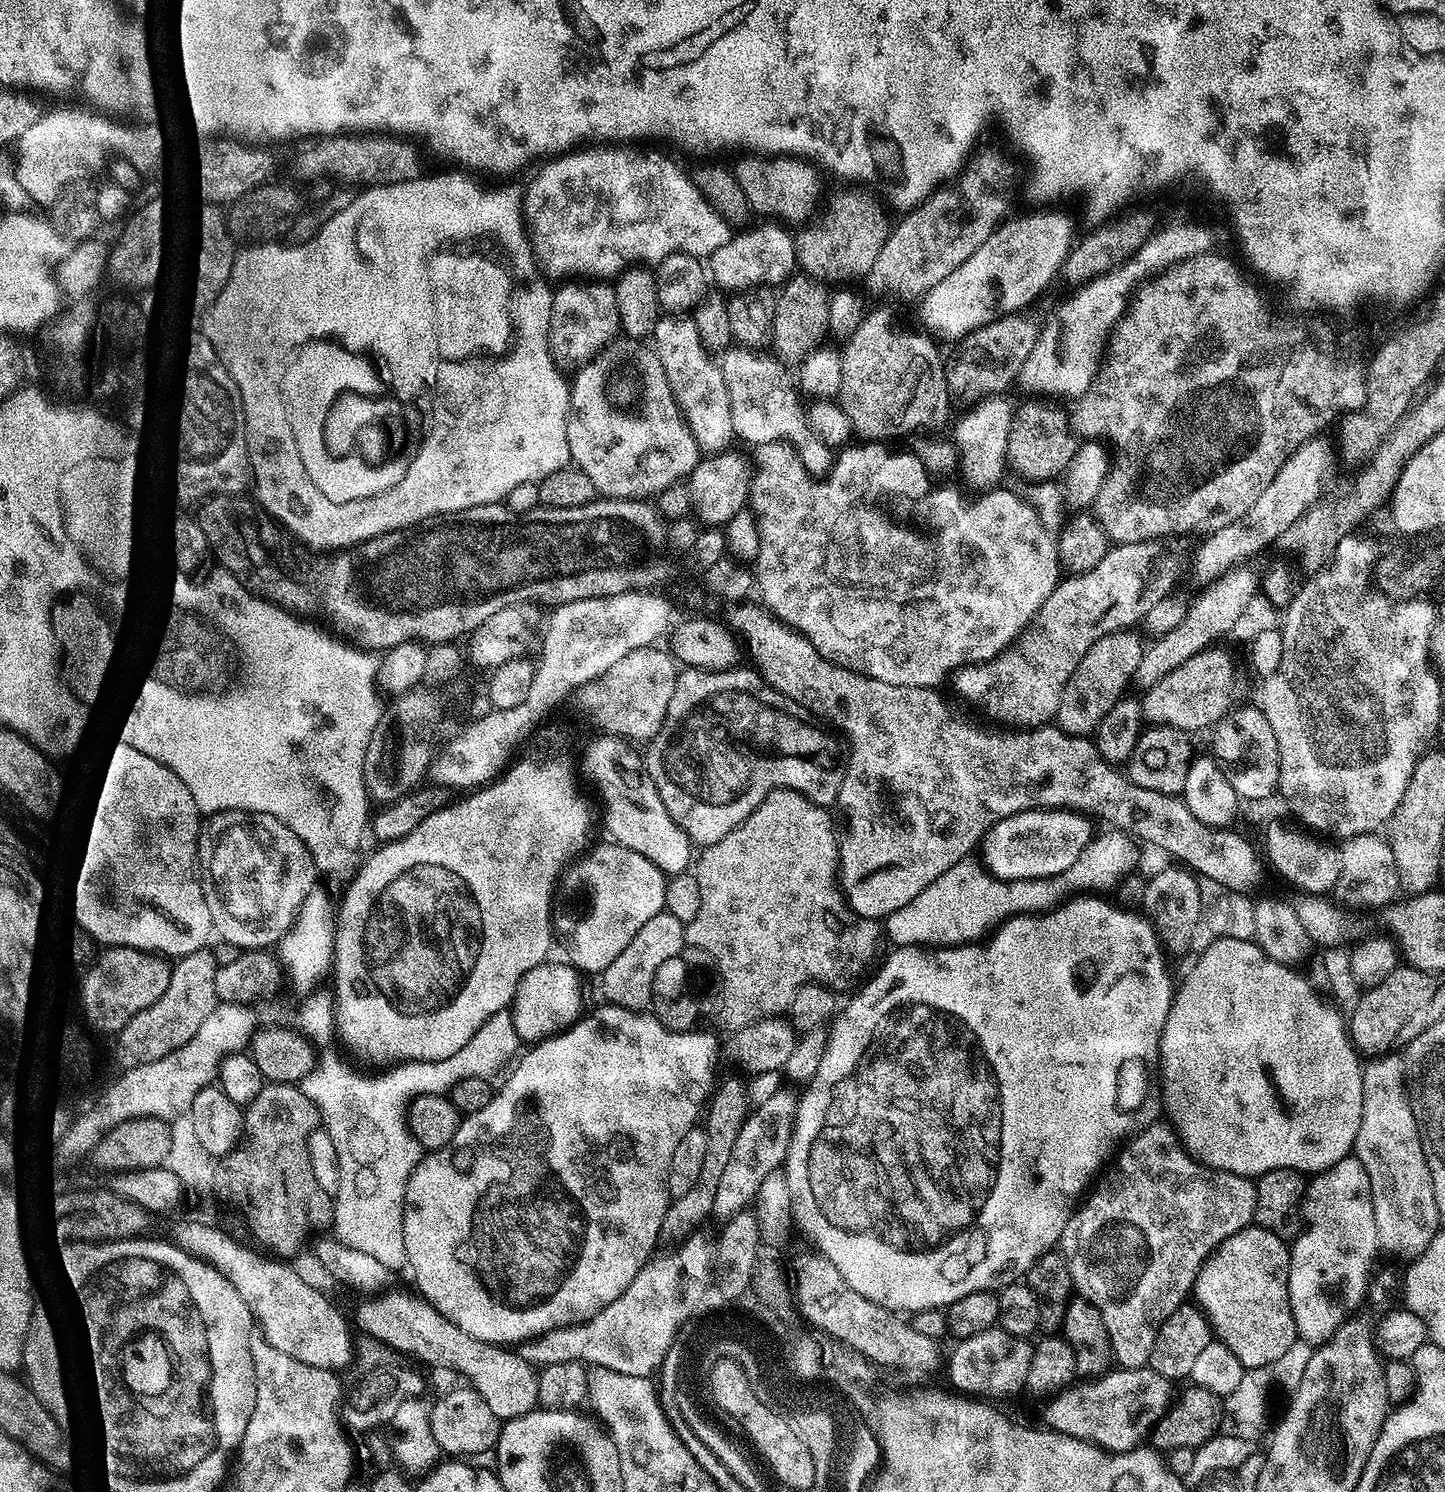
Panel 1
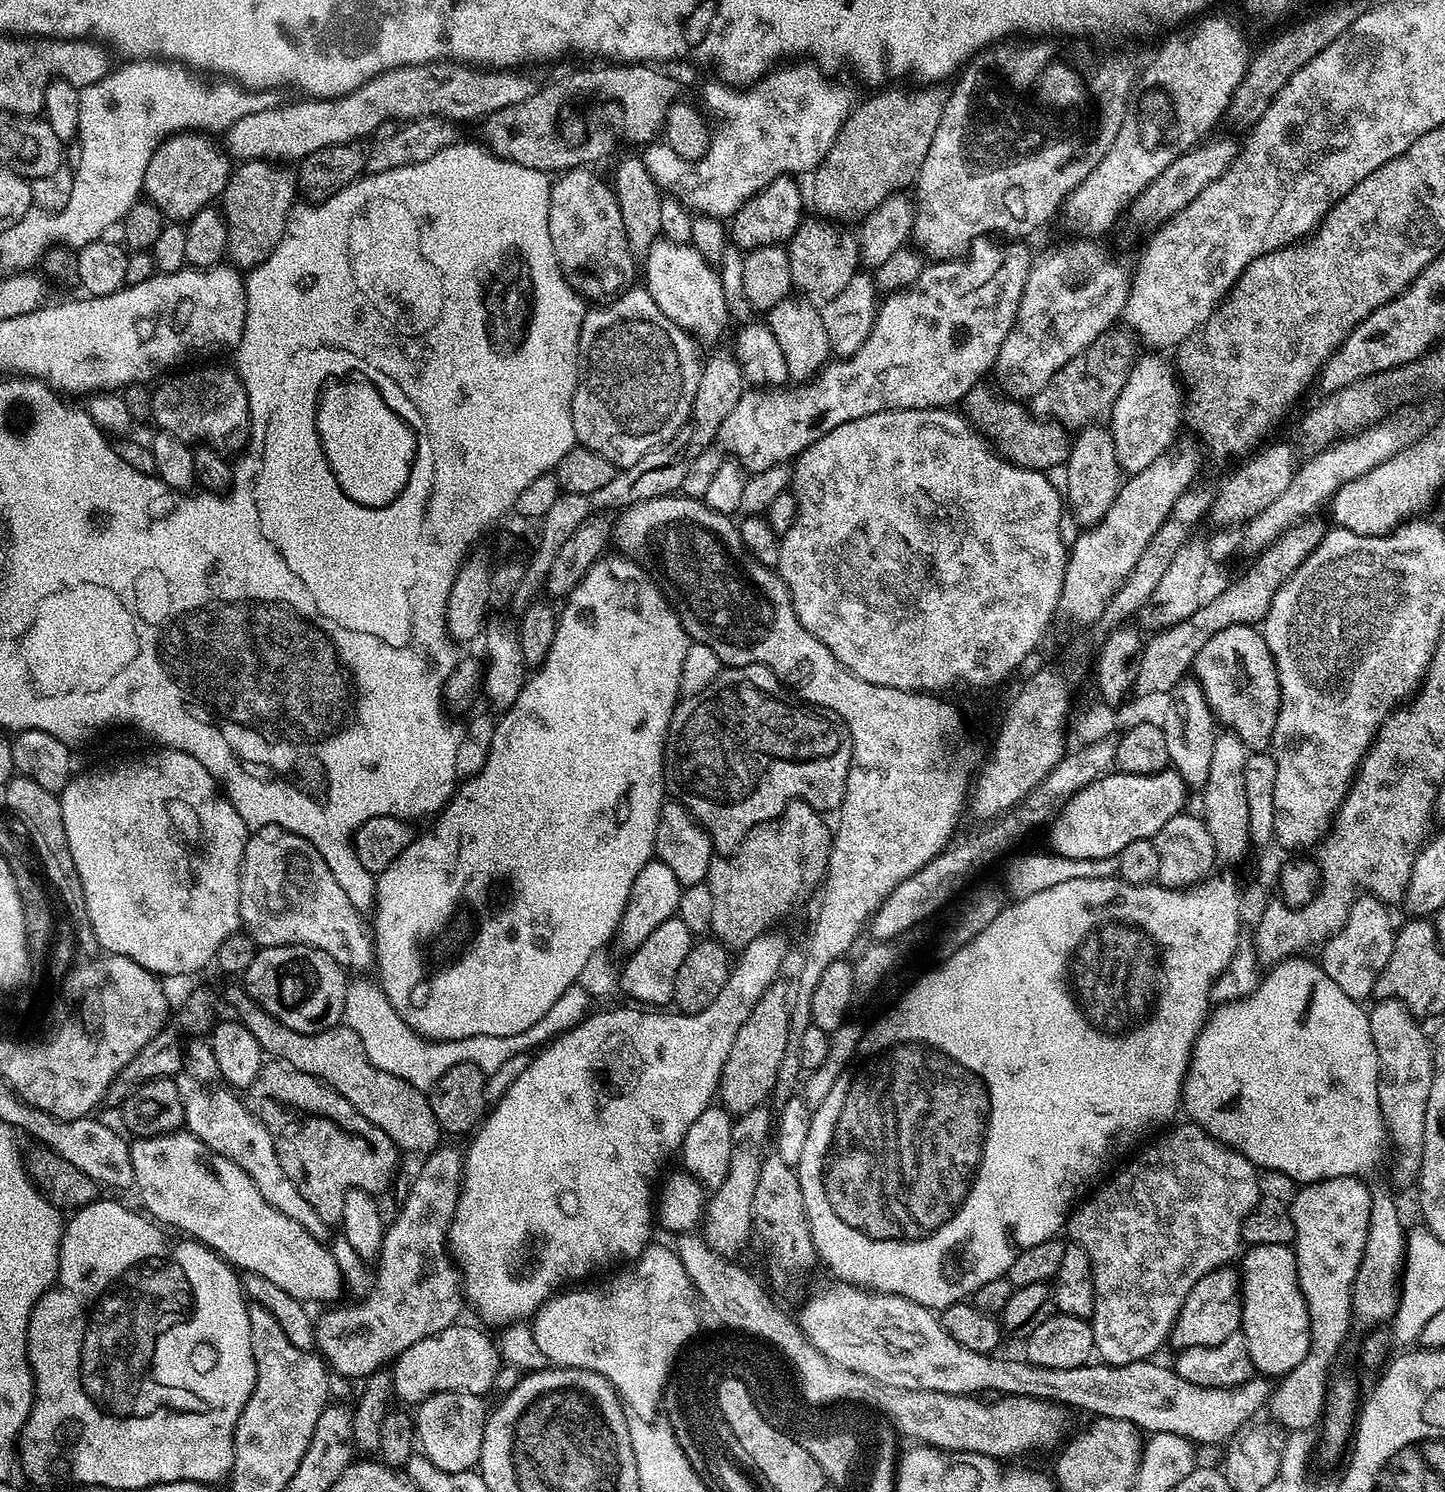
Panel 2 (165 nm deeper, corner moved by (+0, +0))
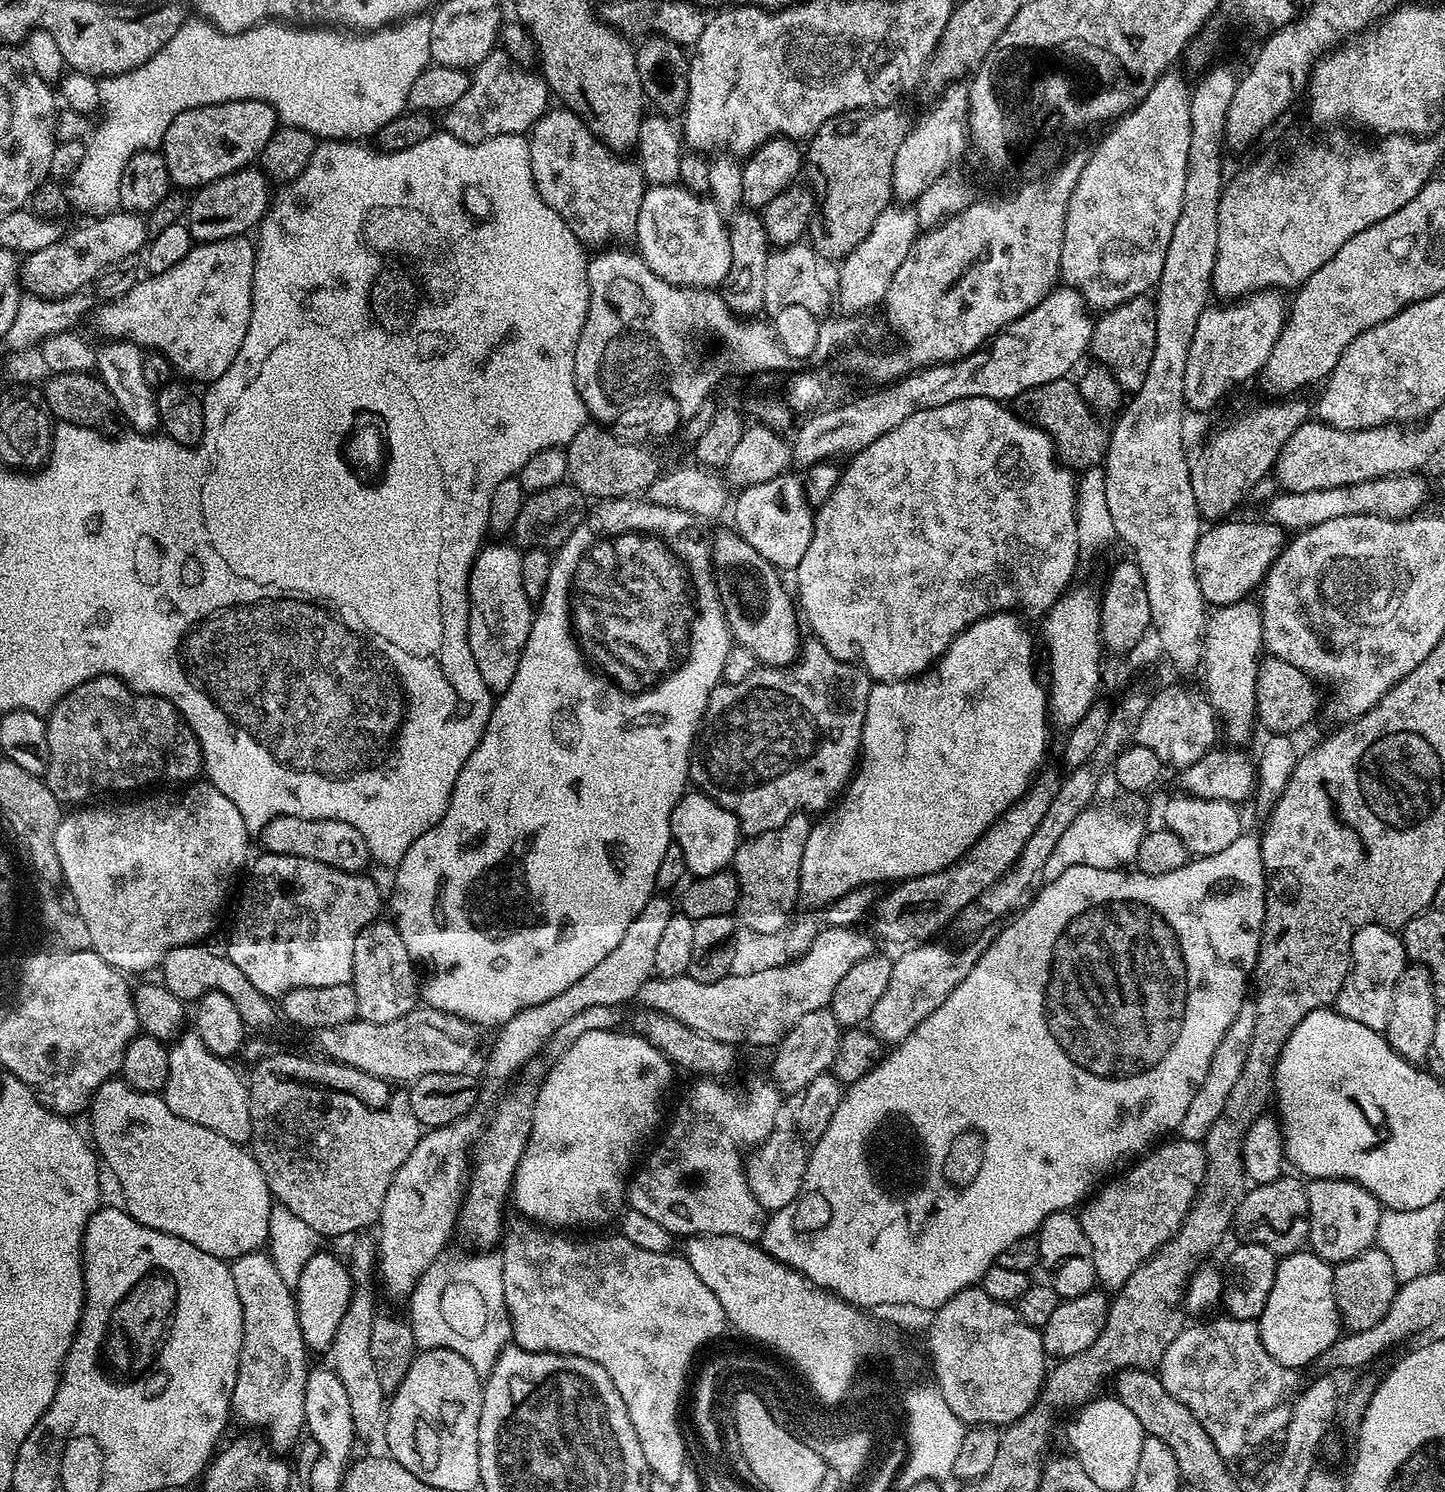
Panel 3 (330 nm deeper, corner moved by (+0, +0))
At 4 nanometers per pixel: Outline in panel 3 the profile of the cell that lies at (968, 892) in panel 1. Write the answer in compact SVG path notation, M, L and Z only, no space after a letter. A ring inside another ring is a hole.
M1089 806L1078 814L1074 822L1054 847L1054 852L1046 861L1044 880L1062 878L1070 866L1094 866L1095 868L1123 869L1136 859L1138 848L1146 833L1146 826L1136 816L1127 816L1116 808L1096 808Z

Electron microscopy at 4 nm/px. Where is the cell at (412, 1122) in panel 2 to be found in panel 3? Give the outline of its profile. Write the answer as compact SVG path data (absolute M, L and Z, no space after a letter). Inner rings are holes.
M203 943L183 944L170 950L160 963L158 975L161 976L159 979L164 988L185 1002L198 1001L207 992L226 994L226 998L230 998L230 1002L234 1002L238 1014L242 1014L245 1029L257 1028L258 1031L264 1032L267 1028L275 1026L276 1016L278 1020L278 1012L273 1001L261 994L246 978L246 974L242 974L242 970L238 970L238 966L234 966L234 962L230 962L227 955L210 954L210 950L206 950Z

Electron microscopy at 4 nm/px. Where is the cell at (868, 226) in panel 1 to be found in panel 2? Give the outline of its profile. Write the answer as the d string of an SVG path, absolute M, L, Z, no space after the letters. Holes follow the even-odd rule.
M904 86L887 87L861 104L859 101L846 118L838 138L834 138L834 146L830 146L826 158L815 169L811 177L810 204L820 211L817 213L823 219L833 222L863 221L888 196L903 193L915 185L922 162L926 162L926 154L930 154L930 142L934 142L934 132L938 130L938 122L942 118L946 92L940 86L924 86L921 92L900 87Z

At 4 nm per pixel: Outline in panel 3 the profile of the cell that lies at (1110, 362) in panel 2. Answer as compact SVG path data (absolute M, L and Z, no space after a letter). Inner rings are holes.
M1147 295L1136 296L1132 300L1127 300L1126 302L1122 302L1118 305L1117 308L1109 308L1107 311L1103 313L1104 316L1099 321L1098 319L1093 323L1092 326L1092 342L1090 345L1091 355L1096 355L1095 359L1099 361L1101 364L1105 364L1105 366L1111 370L1111 372L1115 372L1116 377L1118 378L1118 382L1120 383L1120 387L1124 389L1125 393L1133 394L1139 390L1146 379L1147 371L1150 369L1151 358L1154 357L1154 348L1155 348L1155 310L1156 305L1153 303L1151 299Z

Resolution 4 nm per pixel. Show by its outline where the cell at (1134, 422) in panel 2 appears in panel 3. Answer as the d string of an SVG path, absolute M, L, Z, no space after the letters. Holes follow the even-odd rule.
M1264 289L1238 301L1209 305L1198 318L1198 324L1190 340L1186 370L1184 372L1185 405L1191 411L1208 412L1234 386L1252 378L1255 379L1273 352L1273 346L1284 329L1287 321L1288 304L1275 289Z

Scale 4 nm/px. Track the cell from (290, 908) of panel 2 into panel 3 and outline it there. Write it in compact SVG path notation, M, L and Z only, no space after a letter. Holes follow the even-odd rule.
M377 918L372 923L366 925L363 930L358 934L358 938L354 942L354 966L352 967L352 979L350 981L353 990L358 994L358 1017L361 1020L369 1020L375 1024L382 1022L394 1022L394 1018L402 1018L406 1014L410 1014L415 1008L418 1007L418 997L421 995L422 988L418 983L418 976L416 980L416 971L418 972L417 965L414 963L412 955L406 950L406 944L402 942L402 934L398 934L395 923L384 921L384 918Z

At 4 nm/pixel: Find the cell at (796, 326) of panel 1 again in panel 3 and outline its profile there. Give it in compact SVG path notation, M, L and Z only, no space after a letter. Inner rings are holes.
M900 106L859 108L830 118L807 141L807 183L818 197L818 220L824 223L814 247L828 260L839 262L849 256L870 234L878 214L893 203L894 158L909 127L910 119Z

